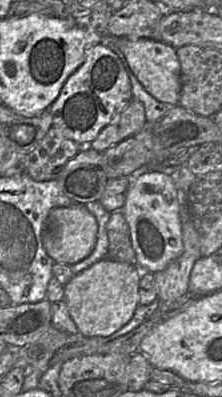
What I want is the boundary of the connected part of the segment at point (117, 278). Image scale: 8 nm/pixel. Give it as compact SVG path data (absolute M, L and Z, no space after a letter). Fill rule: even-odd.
M104 258L64 285L64 301L79 332L85 337L107 337L133 317L139 305L140 266Z

